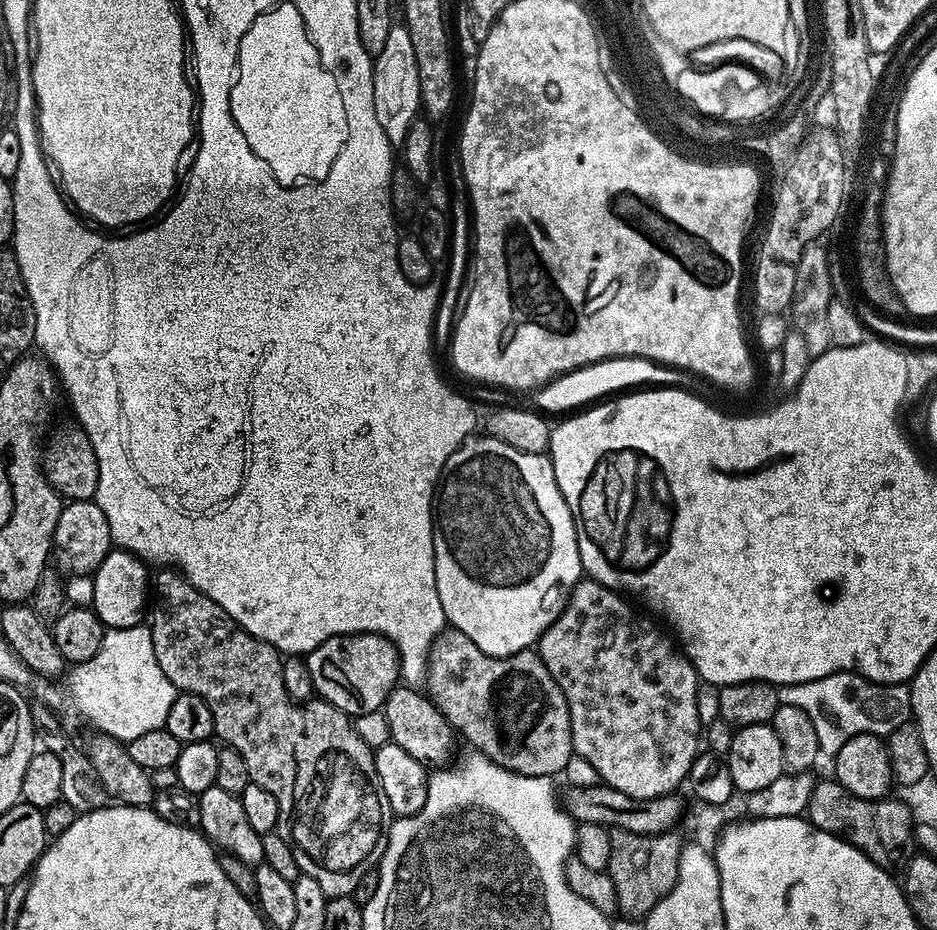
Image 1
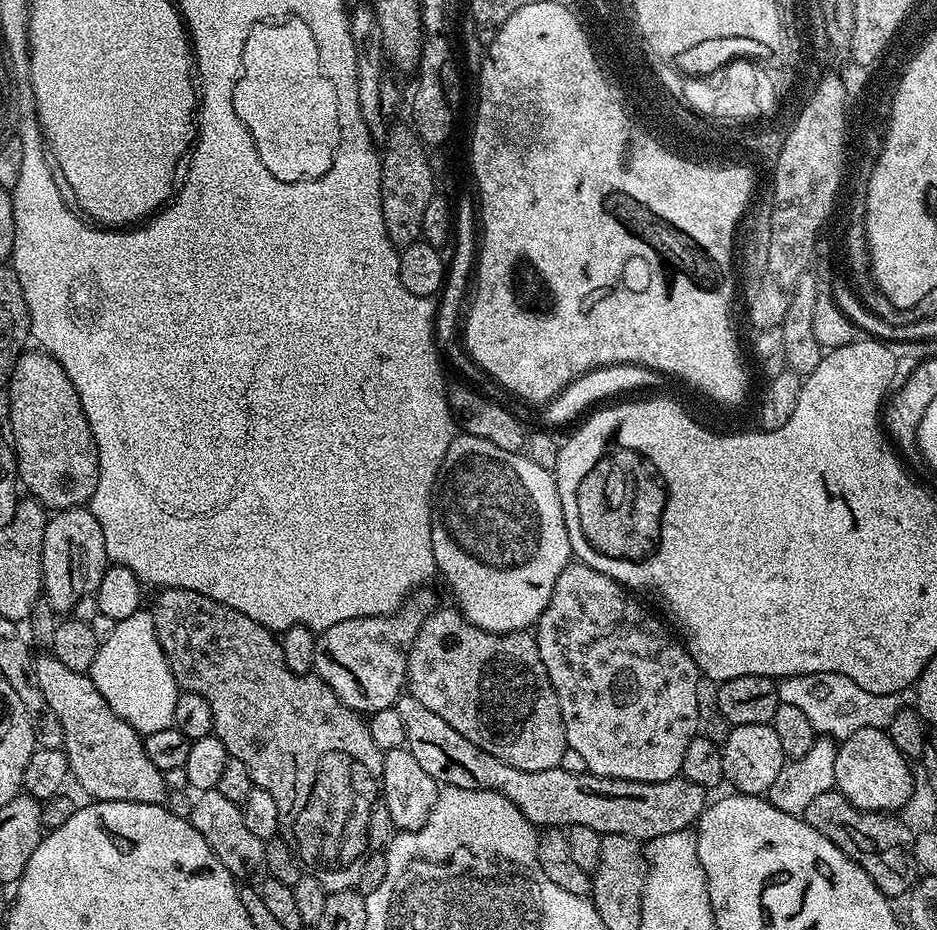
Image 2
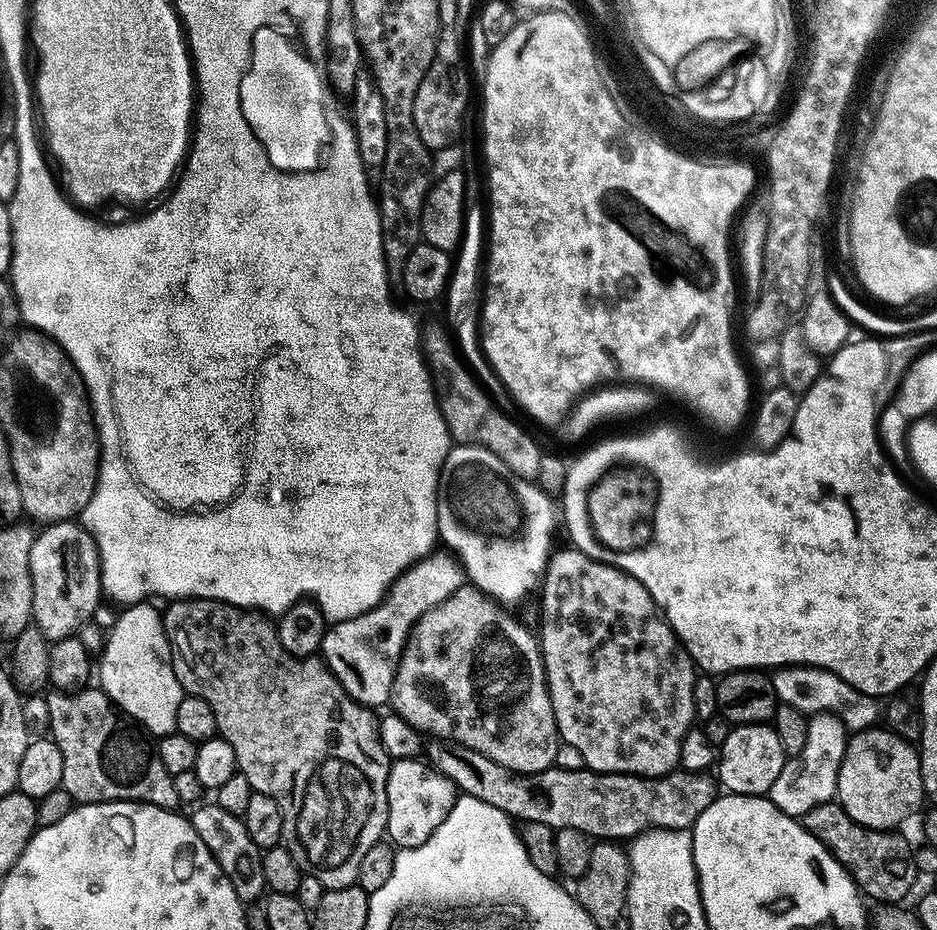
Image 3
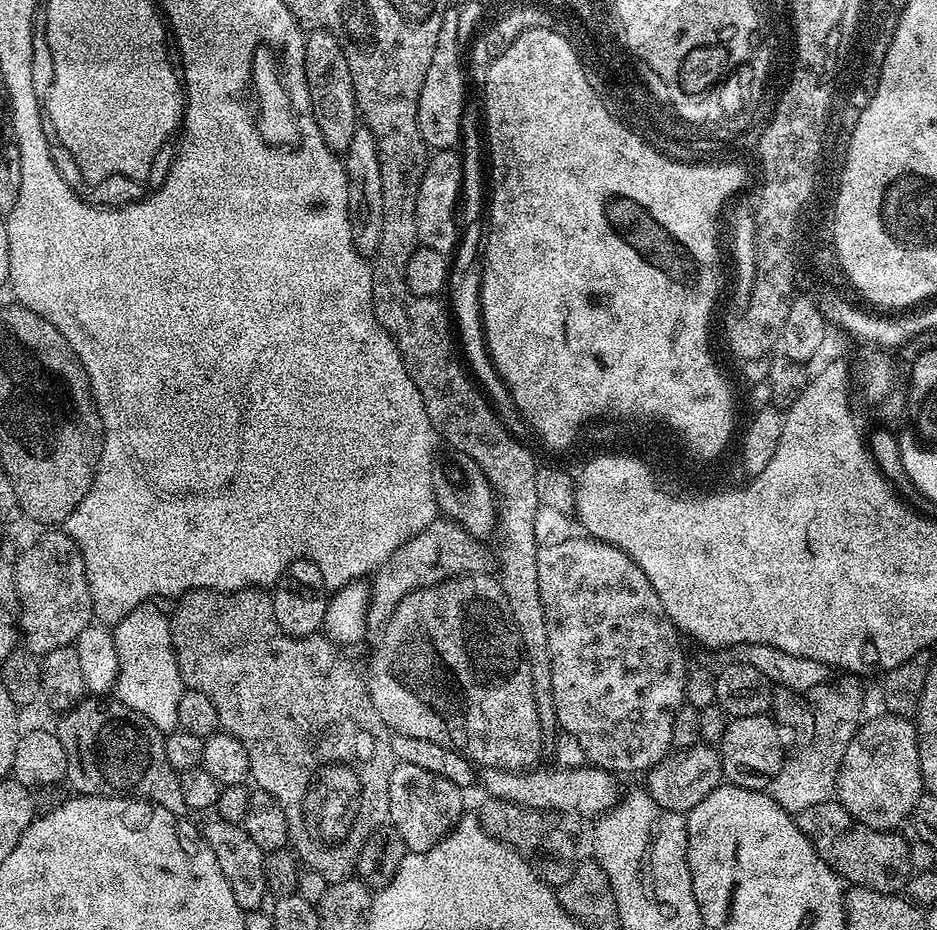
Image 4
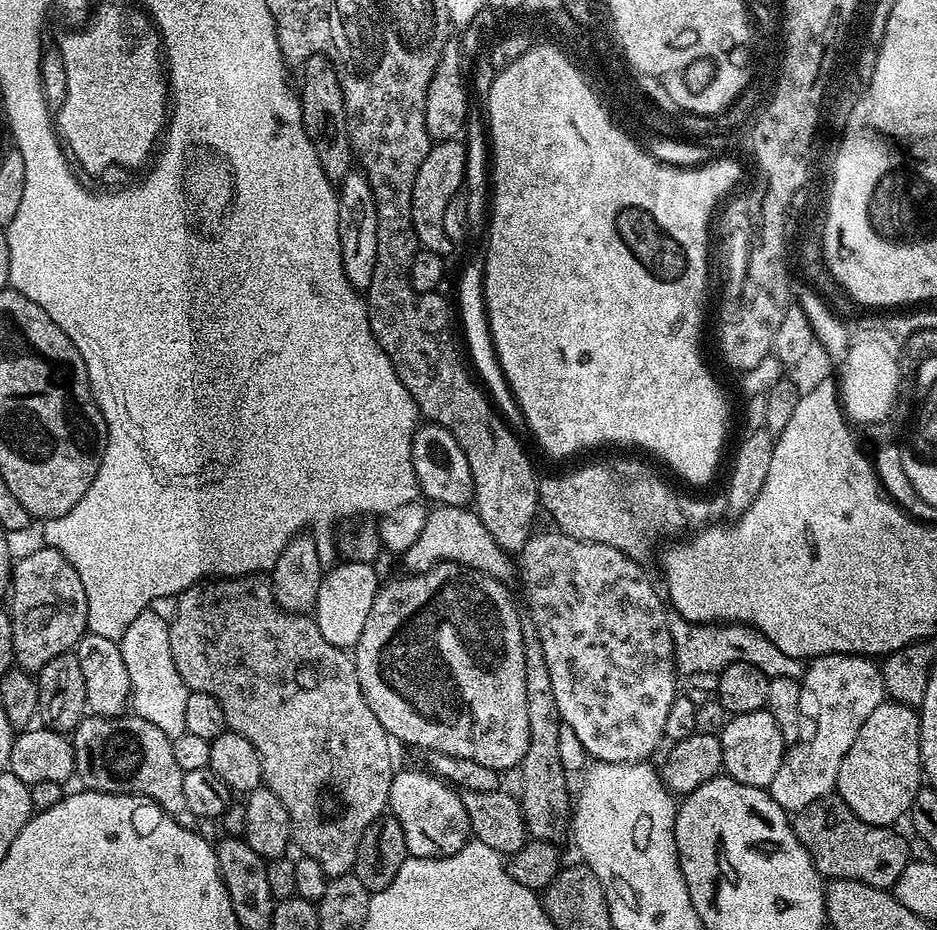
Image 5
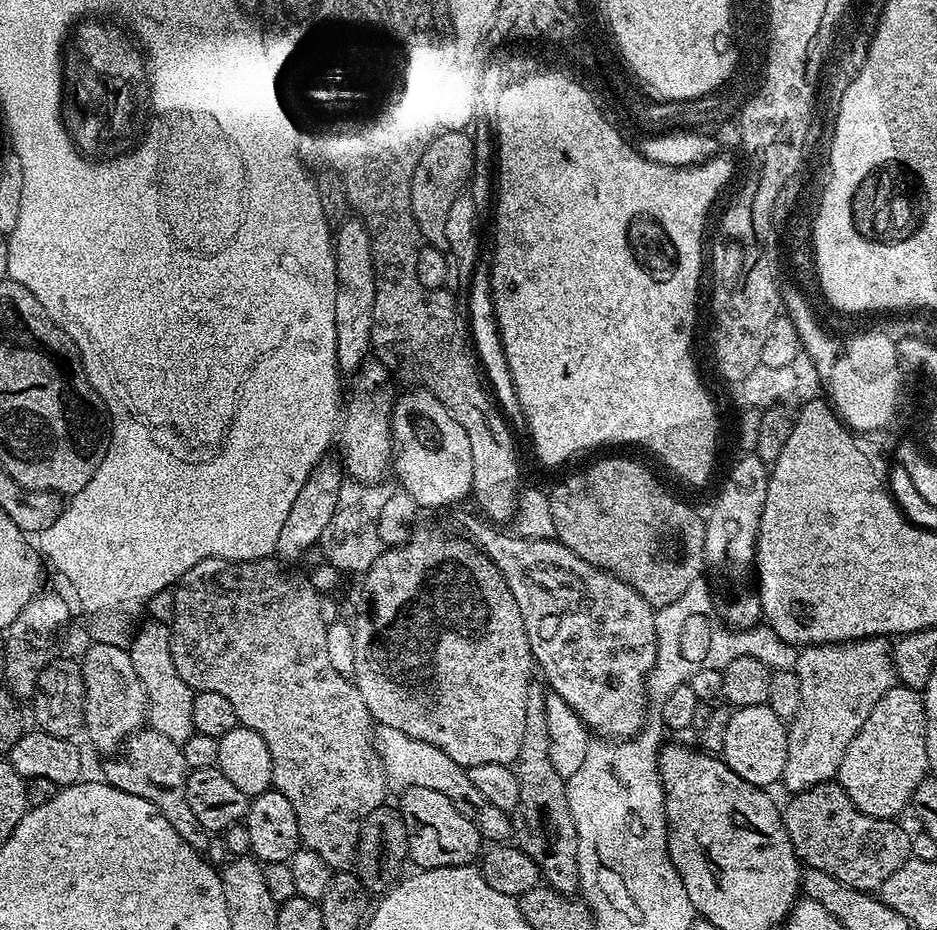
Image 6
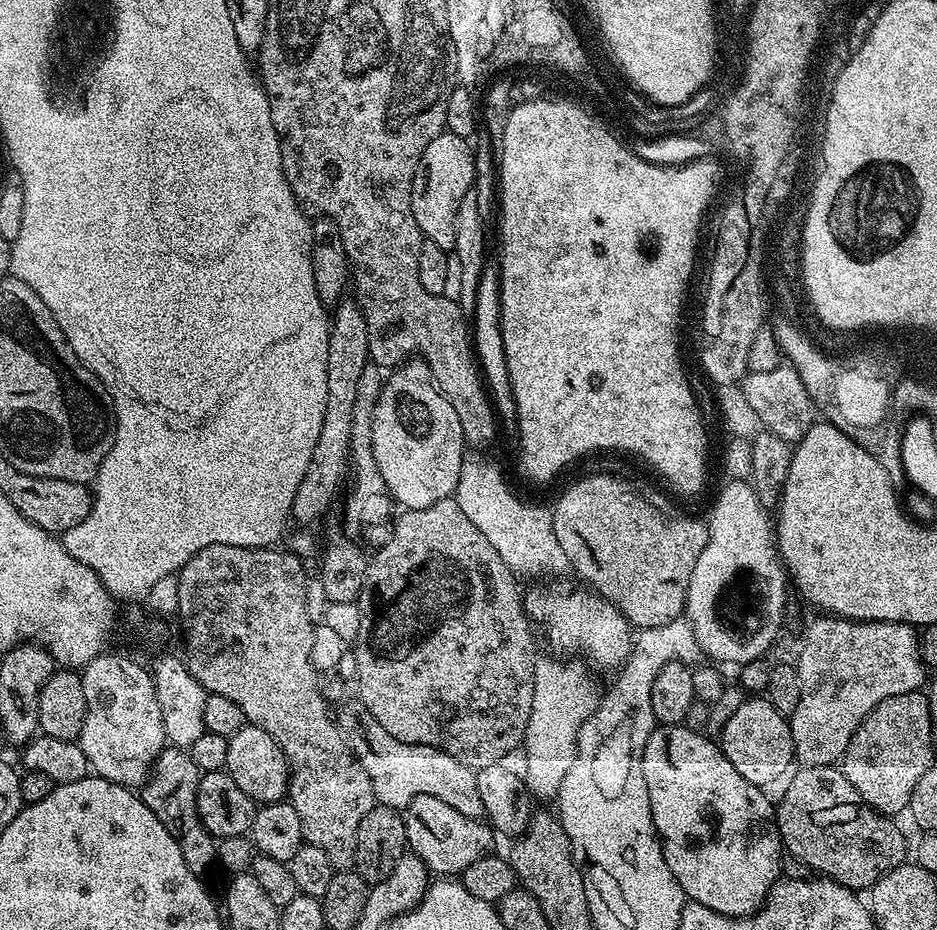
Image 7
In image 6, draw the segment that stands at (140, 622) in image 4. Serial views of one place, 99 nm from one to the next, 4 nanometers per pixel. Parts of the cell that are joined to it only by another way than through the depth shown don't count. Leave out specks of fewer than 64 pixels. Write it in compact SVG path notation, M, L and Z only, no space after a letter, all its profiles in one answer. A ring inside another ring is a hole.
M167 623L148 624L132 637L130 655L134 670L138 670L138 678L142 678L142 686L146 686L148 695L147 723L158 734L166 734L176 744L183 746L193 733L192 730L192 687L182 678L178 678L178 670L174 670L174 658L170 654L168 637L170 628Z

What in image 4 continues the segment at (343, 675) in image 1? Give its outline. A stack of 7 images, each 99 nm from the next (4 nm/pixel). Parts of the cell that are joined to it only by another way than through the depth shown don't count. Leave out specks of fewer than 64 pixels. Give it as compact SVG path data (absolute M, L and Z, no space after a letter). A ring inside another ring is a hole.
M438 518L434 523L427 524L417 536L410 537L381 568L376 569L370 584L368 628L383 629L388 617L392 616L398 606L398 602L402 602L406 594L418 588L441 584L444 580L451 580L453 576L487 573L488 556L480 544L483 543L469 534L467 528L461 528L459 524L447 518Z

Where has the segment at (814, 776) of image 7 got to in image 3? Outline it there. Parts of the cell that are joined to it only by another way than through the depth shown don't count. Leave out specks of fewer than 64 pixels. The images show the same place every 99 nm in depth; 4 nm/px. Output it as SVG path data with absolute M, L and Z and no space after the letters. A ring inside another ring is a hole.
M836 802L819 804L814 806L814 810L806 810L802 823L804 829L831 850L834 859L846 869L865 897L873 896L878 900L876 902L896 906L904 902L900 900L907 898L912 883L918 880L912 861L913 845L908 845L899 836L899 831L862 826L854 822L854 818L850 818L850 814L846 814L846 810Z

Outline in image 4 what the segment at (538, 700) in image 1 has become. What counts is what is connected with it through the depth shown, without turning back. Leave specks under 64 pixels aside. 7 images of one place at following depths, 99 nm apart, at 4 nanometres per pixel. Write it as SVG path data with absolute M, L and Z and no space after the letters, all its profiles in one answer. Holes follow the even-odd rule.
M488 574L453 576L441 584L418 588L406 594L388 617L380 641L368 660L366 683L374 710L397 736L422 738L462 754L481 769L502 768L506 772L528 770L545 747L534 706L530 666L518 630L506 606L504 592Z

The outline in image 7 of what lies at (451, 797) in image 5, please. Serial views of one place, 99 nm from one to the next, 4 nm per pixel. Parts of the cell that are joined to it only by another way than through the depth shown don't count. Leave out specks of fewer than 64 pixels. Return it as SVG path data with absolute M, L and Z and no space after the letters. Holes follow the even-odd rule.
M419 796L408 803L406 811L403 813L404 825L406 826L406 838L408 848L423 862L429 873L440 878L456 878L461 872L470 866L470 862L478 862L478 858L489 855L494 832L487 823L479 824L476 818L462 814L459 808L446 806L442 798L430 798L429 796Z

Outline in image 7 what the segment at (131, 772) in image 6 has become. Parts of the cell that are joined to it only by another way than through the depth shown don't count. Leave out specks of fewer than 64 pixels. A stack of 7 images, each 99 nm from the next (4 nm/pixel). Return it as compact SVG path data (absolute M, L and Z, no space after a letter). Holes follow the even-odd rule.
M166 746L160 751L160 757L153 764L152 771L148 773L147 780L138 792L140 799L156 815L158 822L166 826L170 838L178 842L178 850L182 850L182 858L186 858L186 866L190 866L192 873L198 877L203 877L204 871L211 864L217 863L217 837L211 836L206 830L196 805L196 791L200 785L201 775L201 770L194 762L191 751Z

